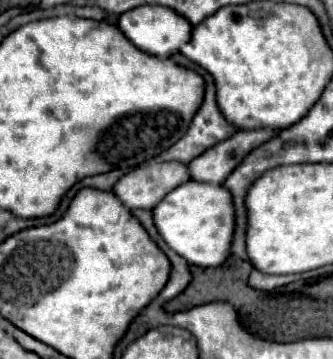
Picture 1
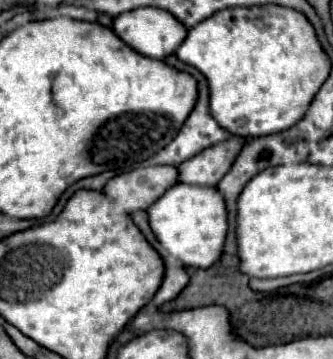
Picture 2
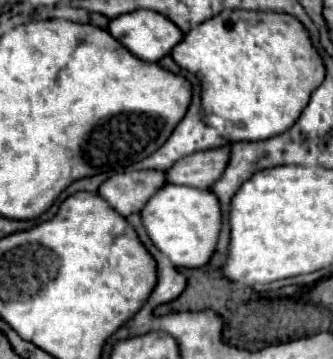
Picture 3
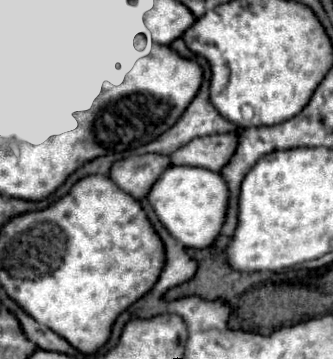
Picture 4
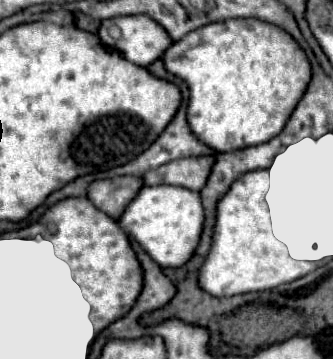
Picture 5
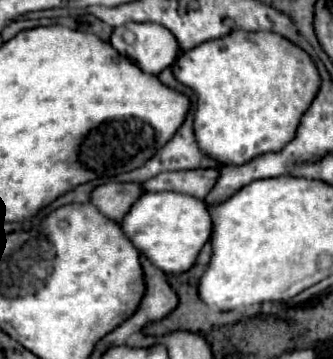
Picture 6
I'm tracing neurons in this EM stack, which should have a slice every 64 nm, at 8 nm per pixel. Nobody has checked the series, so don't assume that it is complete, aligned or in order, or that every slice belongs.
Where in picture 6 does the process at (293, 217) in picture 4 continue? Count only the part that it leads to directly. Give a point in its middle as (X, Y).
(280, 235)

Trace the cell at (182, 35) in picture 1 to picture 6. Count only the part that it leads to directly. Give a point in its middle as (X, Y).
(155, 49)

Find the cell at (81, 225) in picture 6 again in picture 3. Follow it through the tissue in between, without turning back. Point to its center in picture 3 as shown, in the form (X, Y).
(105, 276)

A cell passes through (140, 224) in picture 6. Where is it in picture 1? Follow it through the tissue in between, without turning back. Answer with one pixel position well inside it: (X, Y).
(197, 219)

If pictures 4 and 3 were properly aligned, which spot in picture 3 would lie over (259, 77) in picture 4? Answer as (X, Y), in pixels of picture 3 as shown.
(243, 96)

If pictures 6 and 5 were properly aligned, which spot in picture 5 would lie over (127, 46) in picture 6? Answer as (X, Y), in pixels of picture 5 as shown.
(111, 41)

